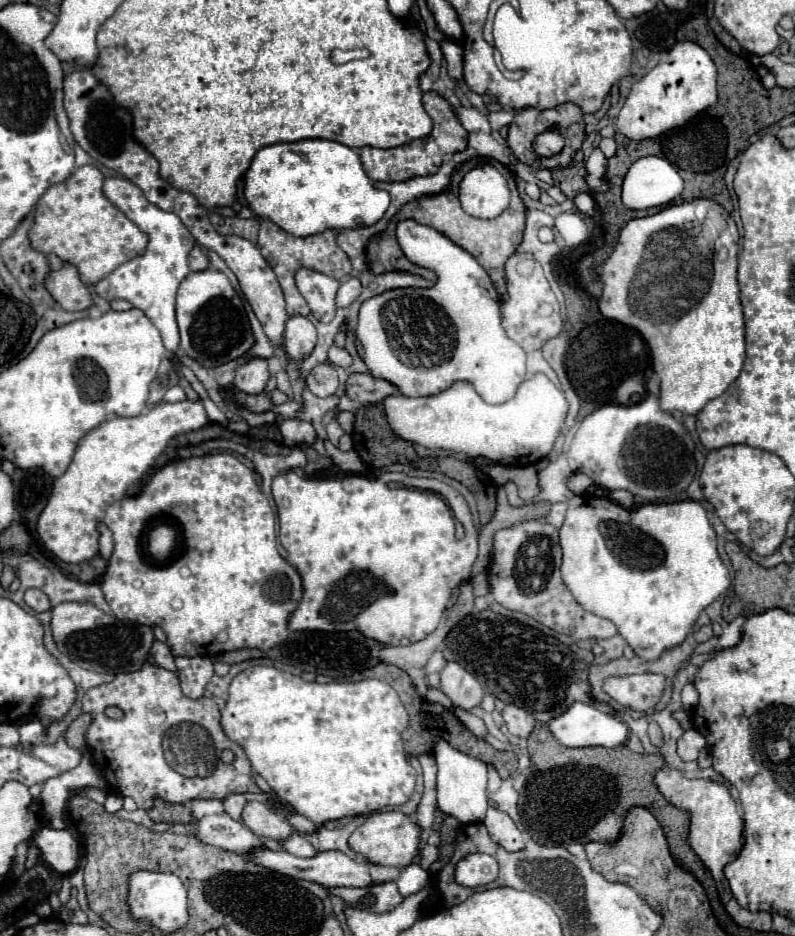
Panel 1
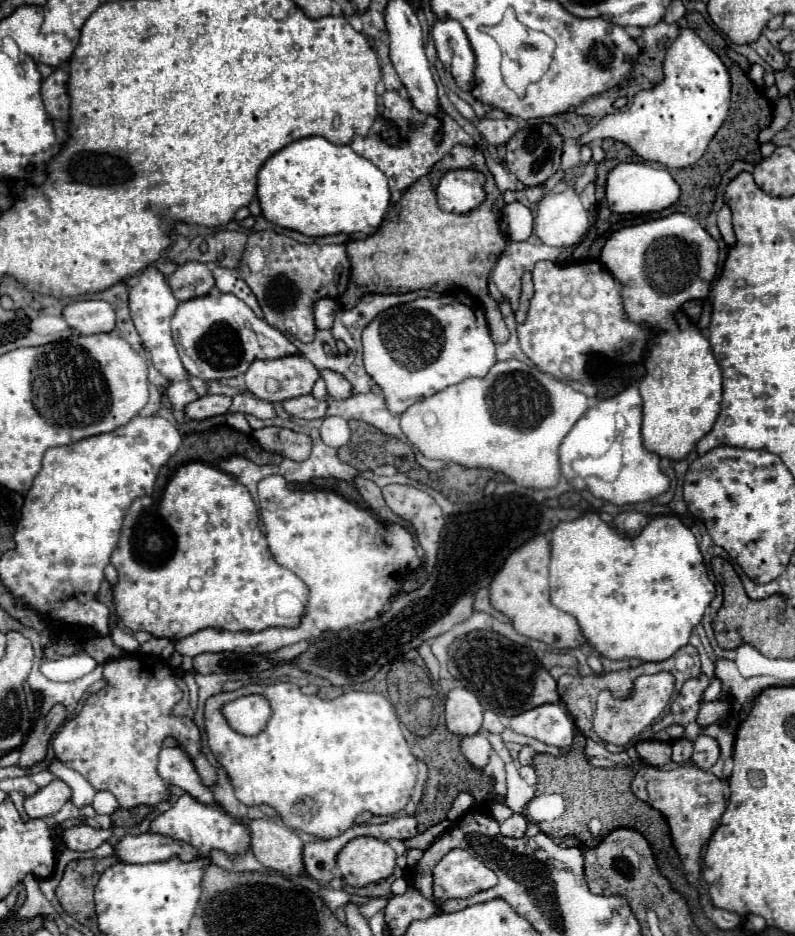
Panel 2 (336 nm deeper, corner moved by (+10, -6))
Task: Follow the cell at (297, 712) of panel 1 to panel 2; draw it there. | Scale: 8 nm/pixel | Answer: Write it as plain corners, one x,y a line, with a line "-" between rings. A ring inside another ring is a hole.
386,664
374,676
378,677
384,673
386,693
358,691
354,689
356,685
347,686
347,693
346,686
339,688
339,694
336,686
316,687
316,691
310,691
295,680
280,680
272,684
252,683
232,693
218,693
208,697
204,709
208,747
218,759
218,763
226,769
238,801
242,801
248,807
270,805
278,811
278,815
290,829
310,833
318,839
332,839
344,833
354,825
354,819
364,811
370,811
372,815
377,816
413,816
424,790
422,787
422,793
418,793
416,787
422,762
410,753
412,731
400,721
390,701
387,687
390,667
391,664
-
254,693
264,695
270,701
272,719
260,735
244,737
232,731
228,723
224,723
224,717
220,715
220,703
234,701
238,697

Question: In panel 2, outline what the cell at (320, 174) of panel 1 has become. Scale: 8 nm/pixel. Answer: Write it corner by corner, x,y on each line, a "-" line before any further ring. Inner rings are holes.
304,137
272,155
258,173
258,199
262,213
274,225
300,231
308,237
336,235
336,233
364,233
372,235
390,205
390,189
386,175
368,159
356,155
350,145
334,145
324,137

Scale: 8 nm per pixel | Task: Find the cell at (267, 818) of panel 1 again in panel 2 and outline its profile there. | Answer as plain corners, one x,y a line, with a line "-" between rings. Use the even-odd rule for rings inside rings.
272,819
248,821
248,827
252,829
252,851
264,867
282,875
304,873
304,843
292,829

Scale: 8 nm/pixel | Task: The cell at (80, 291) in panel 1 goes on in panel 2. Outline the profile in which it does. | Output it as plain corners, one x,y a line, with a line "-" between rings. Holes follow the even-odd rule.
98,299
74,301
68,307
64,307
62,317
80,335
108,333
116,325
114,309
106,301
98,301

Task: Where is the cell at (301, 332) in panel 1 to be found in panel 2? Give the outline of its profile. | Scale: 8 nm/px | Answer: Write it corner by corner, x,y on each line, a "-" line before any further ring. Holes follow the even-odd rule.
292,355
292,357
284,357
284,359
274,359
274,361
254,361
250,365
250,369
244,373
246,389
254,397
268,401
268,403
280,403
280,401
286,401
292,397
310,395
318,377
320,377
320,373
304,355

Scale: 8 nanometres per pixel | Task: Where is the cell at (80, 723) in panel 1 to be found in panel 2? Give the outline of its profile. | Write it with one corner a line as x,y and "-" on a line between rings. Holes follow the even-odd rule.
54,705
48,711
48,715
44,715
42,719
36,721
28,739
20,747
20,761
18,761
20,767
32,767
34,763
38,763
46,757
48,741
60,729
60,725
66,721
66,717
68,717
66,707
64,705

